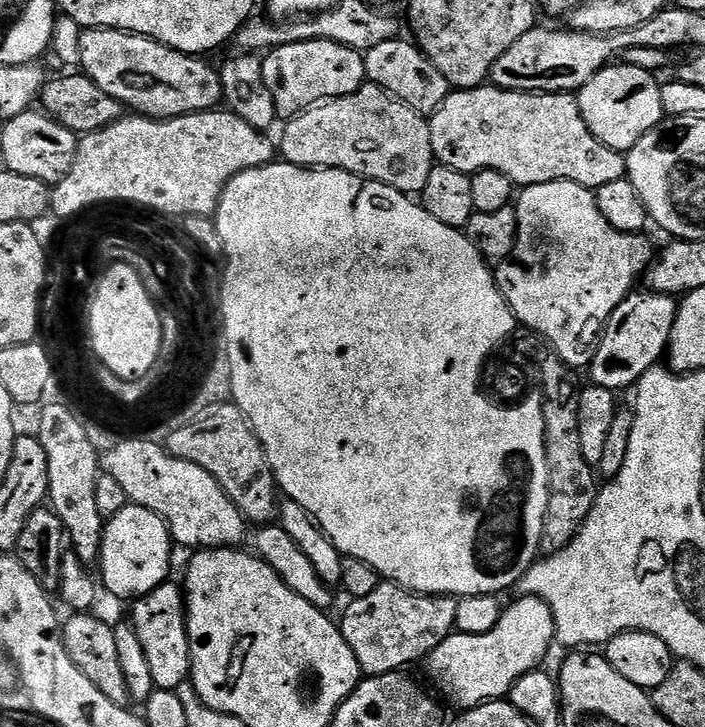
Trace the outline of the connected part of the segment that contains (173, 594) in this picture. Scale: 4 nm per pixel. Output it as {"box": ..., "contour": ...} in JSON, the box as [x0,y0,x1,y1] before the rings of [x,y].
{"box":[130,582,192,690],"contour":[[[175,582],[158,586],[158,590],[141,596],[131,605],[131,608],[130,623],[132,629],[138,634],[138,642],[142,642],[146,663],[150,666],[150,674],[154,678],[157,689],[175,690],[178,685],[189,679],[192,671],[186,593],[183,587]]]}

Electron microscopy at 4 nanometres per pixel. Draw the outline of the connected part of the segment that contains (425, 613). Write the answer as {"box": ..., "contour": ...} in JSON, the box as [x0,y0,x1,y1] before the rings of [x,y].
{"box":[338,582,458,677],"contour":[[[381,582],[374,594],[366,594],[366,598],[355,598],[352,605],[338,620],[341,634],[346,638],[350,650],[354,650],[354,658],[358,658],[358,666],[365,677],[381,676],[387,672],[399,672],[407,669],[407,664],[423,661],[443,640],[457,631],[458,603],[451,596],[425,596],[418,592],[409,592],[399,584]]]}

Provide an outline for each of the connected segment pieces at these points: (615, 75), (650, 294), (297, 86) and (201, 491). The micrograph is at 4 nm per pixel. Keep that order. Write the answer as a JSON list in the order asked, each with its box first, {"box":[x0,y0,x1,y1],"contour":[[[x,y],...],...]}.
[{"box":[578,62,665,154],"contour":[[[623,62],[613,63],[611,66],[602,69],[598,74],[594,74],[594,78],[590,78],[590,82],[586,82],[586,86],[580,89],[578,99],[582,118],[588,129],[594,134],[594,138],[598,138],[598,142],[602,142],[608,148],[613,148],[615,152],[627,154],[647,132],[659,128],[665,119],[660,85],[661,81],[651,72]]]},{"box":[590,290,677,394],"contour":[[[651,290],[640,291],[633,291],[617,306],[614,314],[610,314],[590,365],[591,383],[617,394],[623,393],[623,388],[631,389],[651,368],[657,367],[665,359],[670,334],[674,330],[677,301],[673,297],[661,296],[660,293]]]},{"box":[262,40,368,118],"contour":[[[307,40],[279,44],[263,57],[262,74],[274,98],[276,115],[291,118],[326,100],[337,100],[363,88],[368,75],[361,53],[329,40]]]},{"box":[102,438,250,550],"contour":[[[143,438],[121,439],[112,448],[112,456],[105,455],[102,460],[103,471],[110,478],[115,478],[126,490],[129,501],[138,506],[146,506],[146,510],[154,510],[166,522],[173,541],[184,548],[191,550],[207,550],[209,548],[235,548],[243,545],[247,538],[250,525],[240,511],[234,506],[234,502],[222,490],[222,486],[202,466],[194,462],[179,460],[172,455],[167,447],[155,444],[152,440]]]}]

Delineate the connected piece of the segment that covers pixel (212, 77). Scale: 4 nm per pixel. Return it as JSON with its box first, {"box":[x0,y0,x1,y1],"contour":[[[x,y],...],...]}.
{"box":[79,28,224,120],"contour":[[[89,28],[81,31],[81,60],[79,67],[82,69],[83,75],[89,76],[94,82],[94,86],[106,90],[106,94],[110,94],[110,98],[114,98],[117,104],[131,110],[133,113],[146,116],[150,120],[173,120],[179,116],[192,116],[196,112],[211,112],[221,107],[224,99],[224,87],[220,81],[219,71],[215,67],[212,69],[204,60],[207,59],[200,56],[190,56],[186,52],[179,52],[170,46],[158,43],[157,40],[151,40],[149,36],[135,36],[132,32],[119,32],[113,28]]]}

